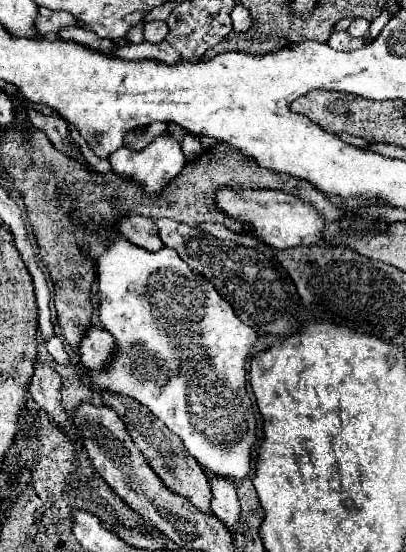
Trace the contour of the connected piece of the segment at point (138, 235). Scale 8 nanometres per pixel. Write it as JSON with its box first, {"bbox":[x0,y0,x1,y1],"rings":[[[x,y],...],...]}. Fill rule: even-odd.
{"bbox":[119,214,163,250],"rings":[[[127,214],[119,220],[119,230],[125,234],[125,238],[145,250],[161,250],[163,242],[159,238],[159,228],[149,216],[141,214]]]}

